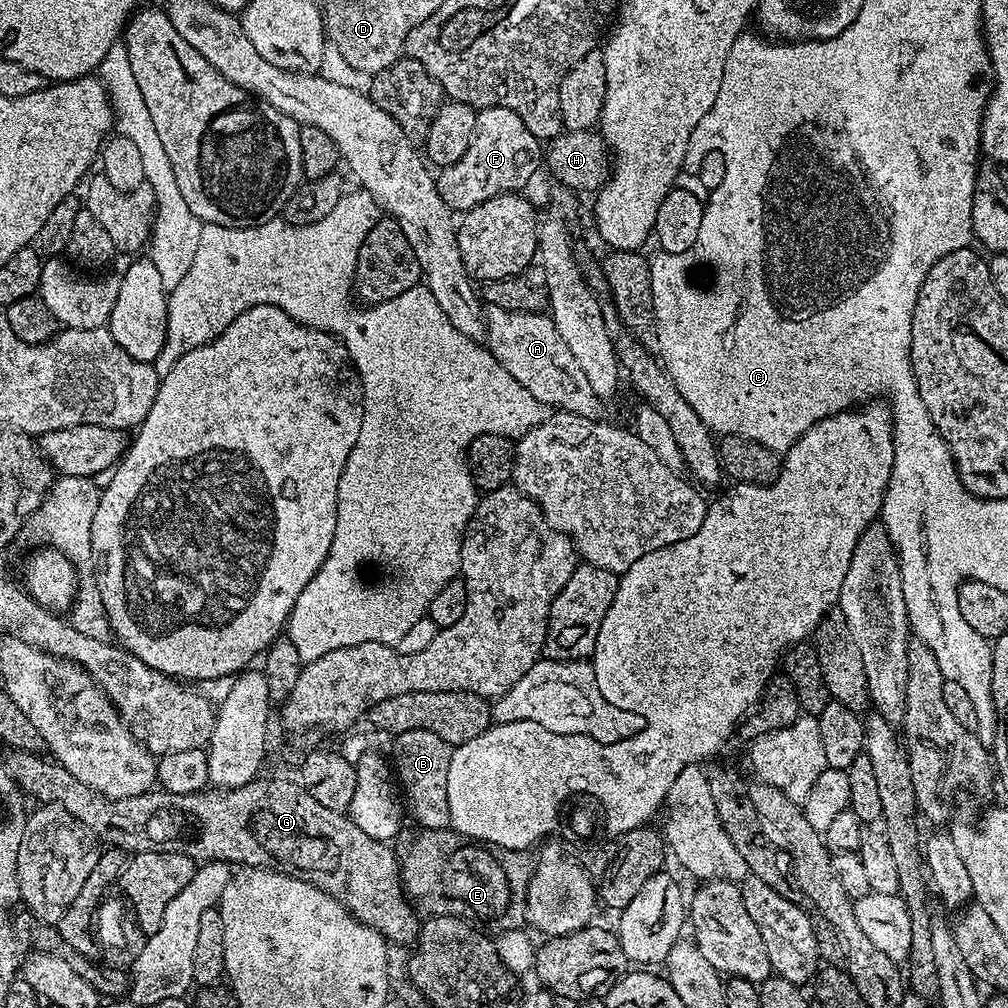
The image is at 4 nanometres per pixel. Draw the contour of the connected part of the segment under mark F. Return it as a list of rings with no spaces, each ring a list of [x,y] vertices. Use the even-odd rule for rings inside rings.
[[[482,108],[476,113],[476,125],[470,146],[458,162],[439,169],[436,189],[446,206],[463,214],[474,206],[503,192],[520,192],[542,168],[542,141],[526,130],[526,122],[505,108]]]

